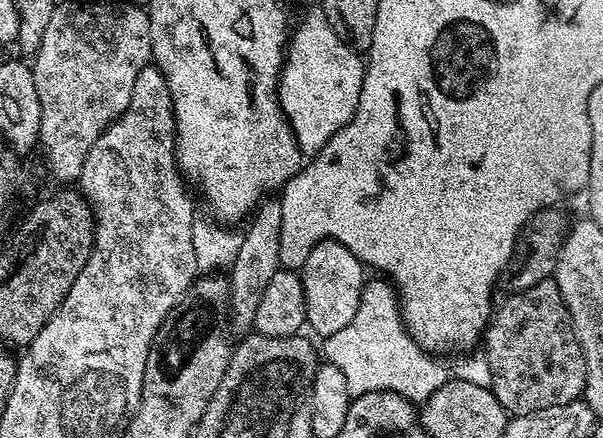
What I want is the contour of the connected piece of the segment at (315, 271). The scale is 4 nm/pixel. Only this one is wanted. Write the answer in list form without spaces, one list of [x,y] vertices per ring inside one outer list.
[[[323,239],[311,249],[300,268],[309,330],[314,330],[319,337],[325,337],[344,329],[344,325],[352,321],[356,305],[360,305],[364,282],[362,271],[364,272],[362,260],[334,239]]]

